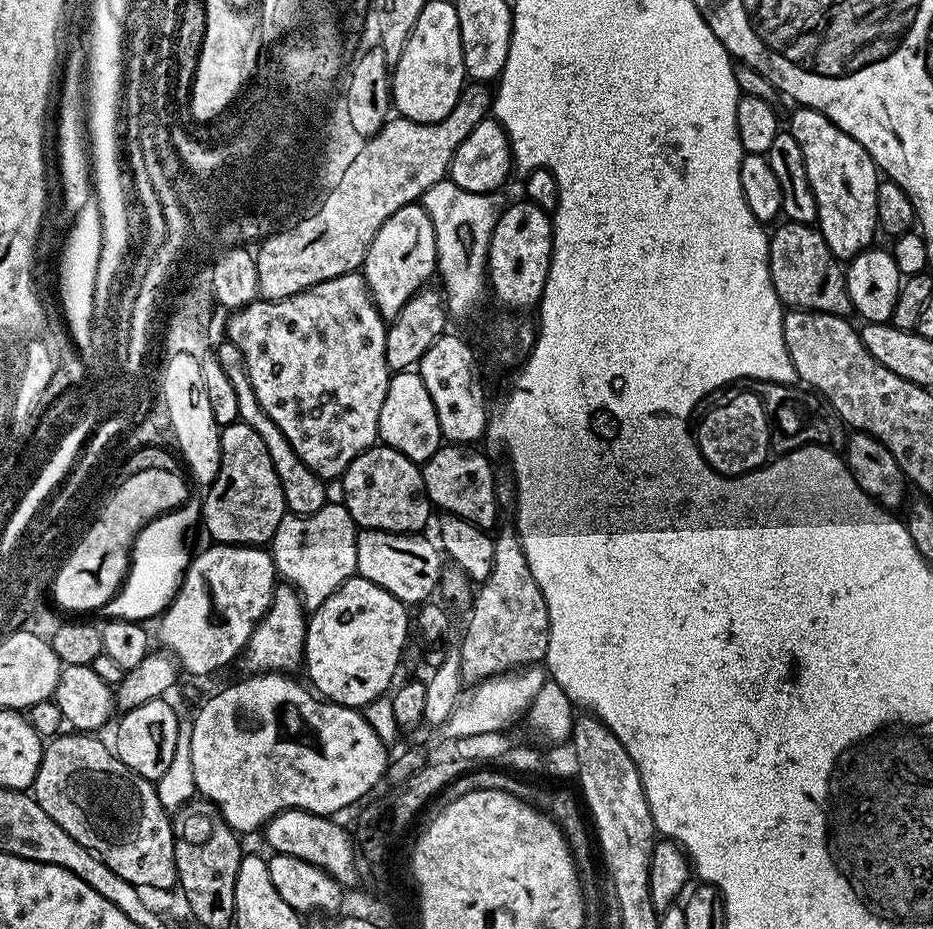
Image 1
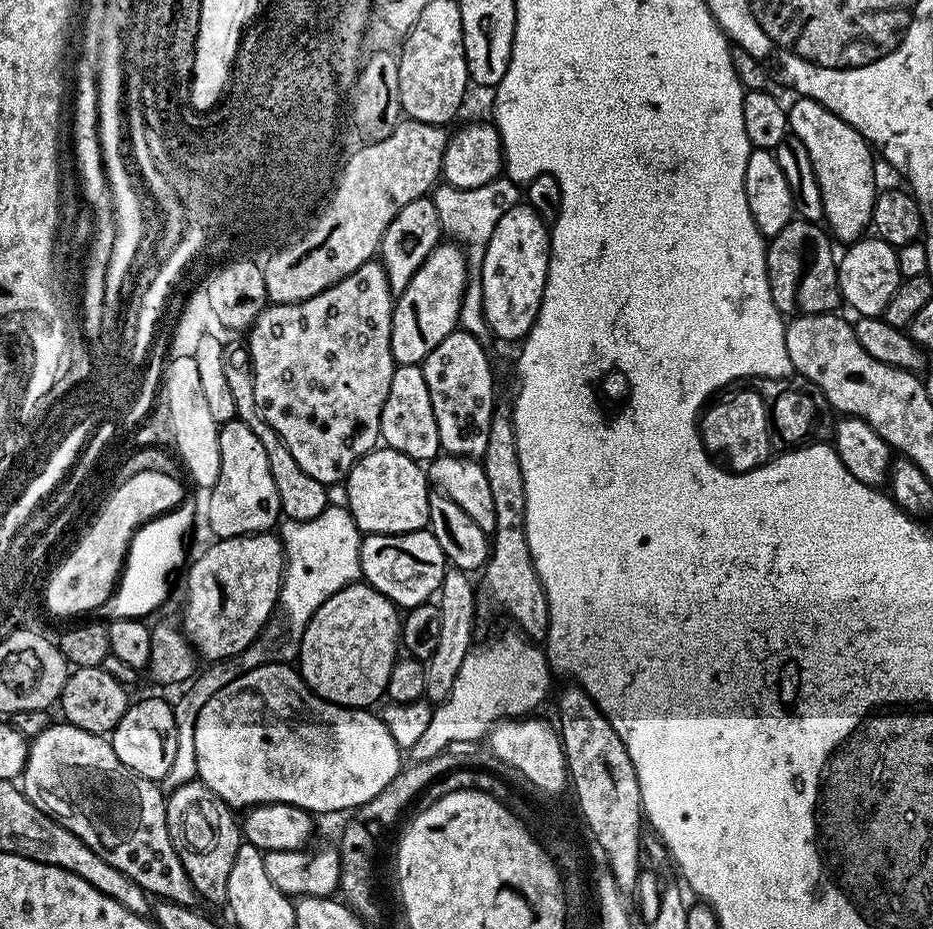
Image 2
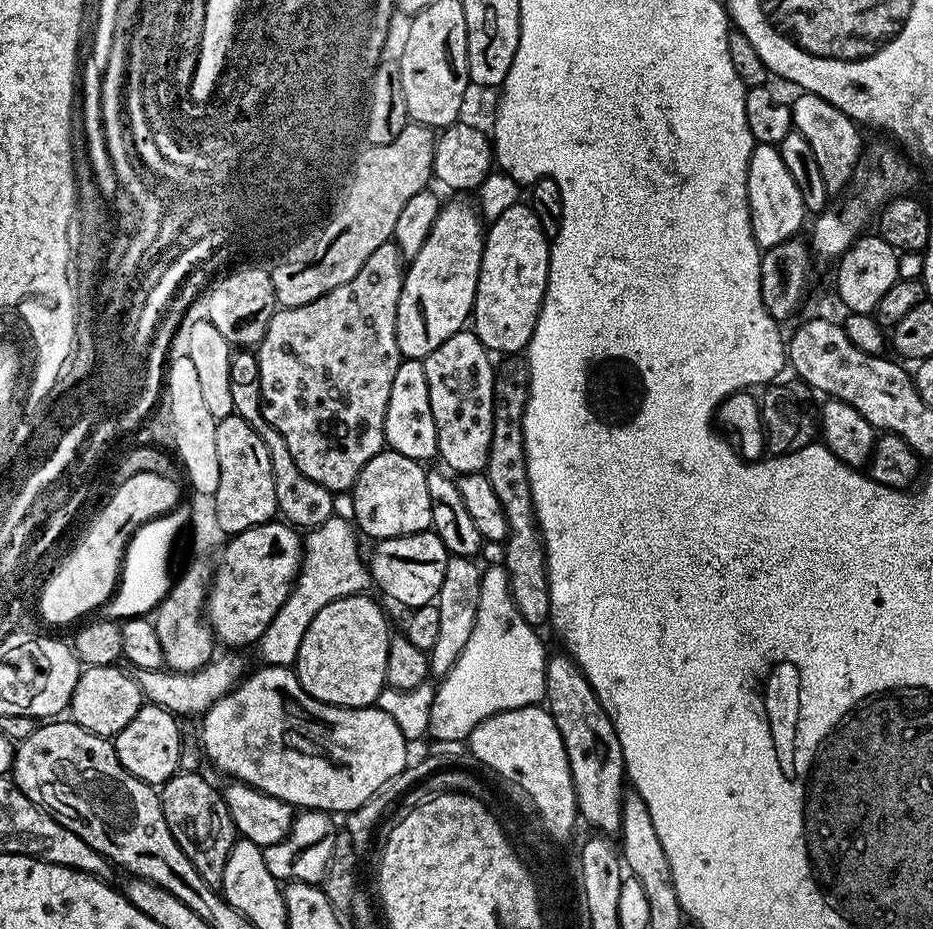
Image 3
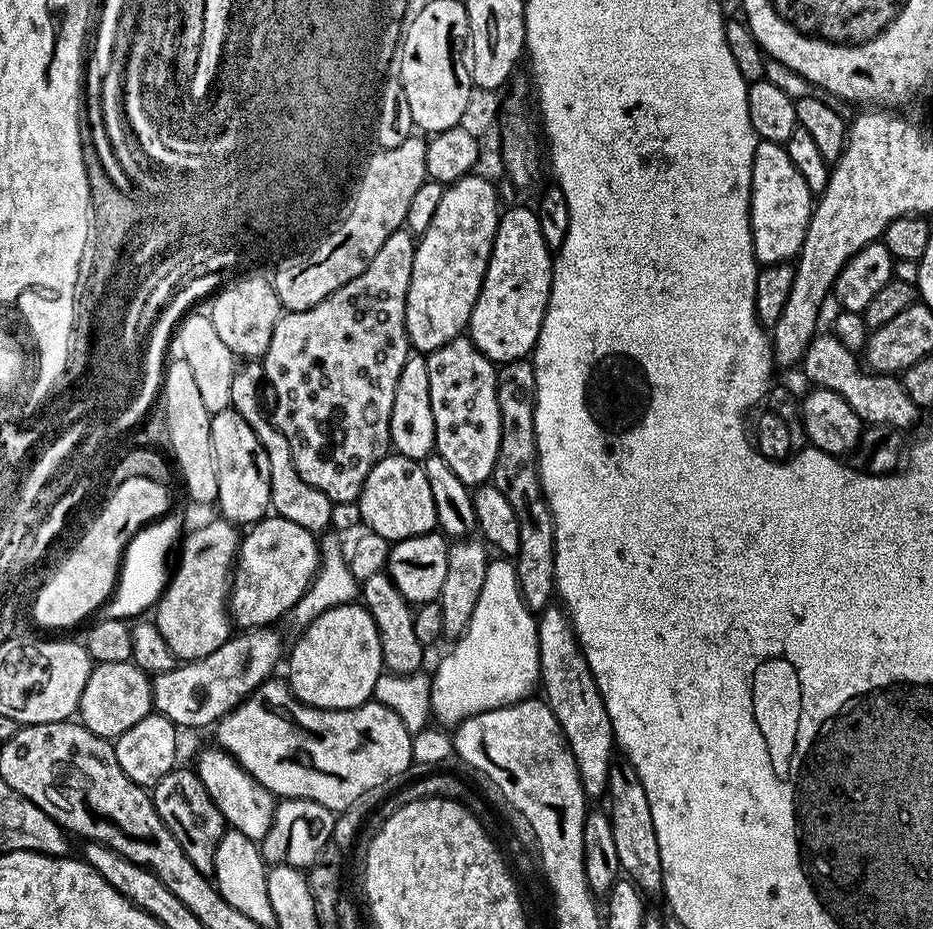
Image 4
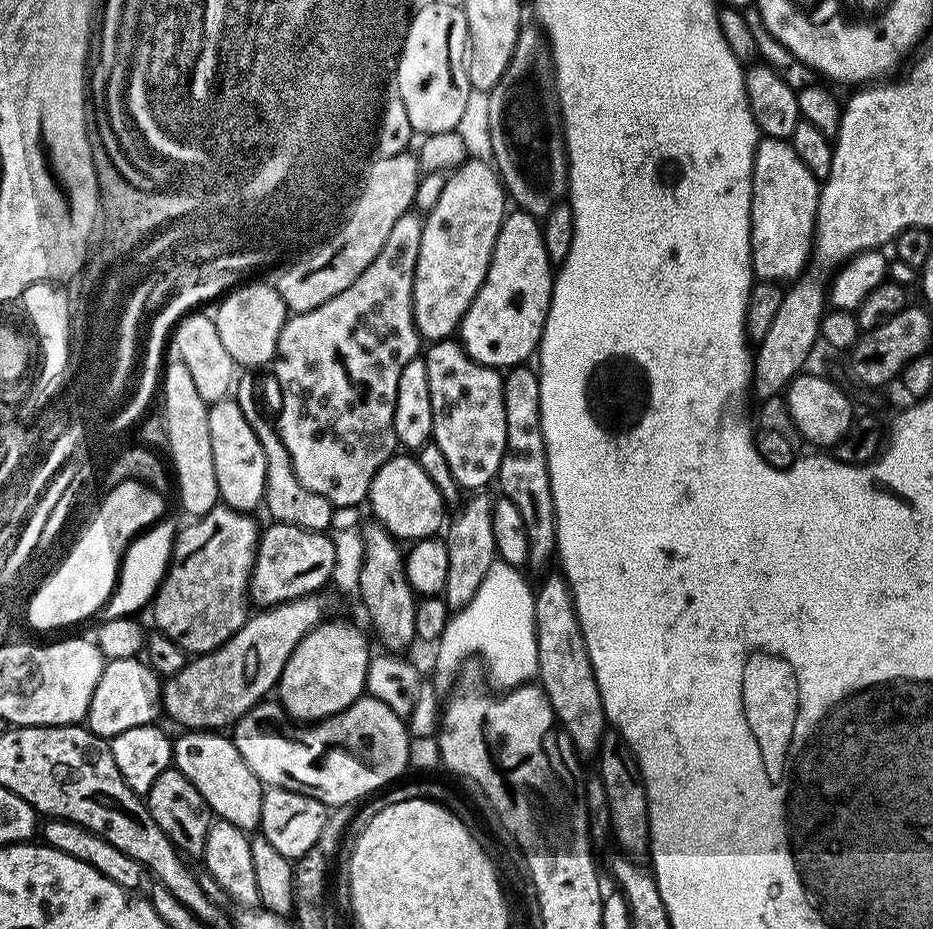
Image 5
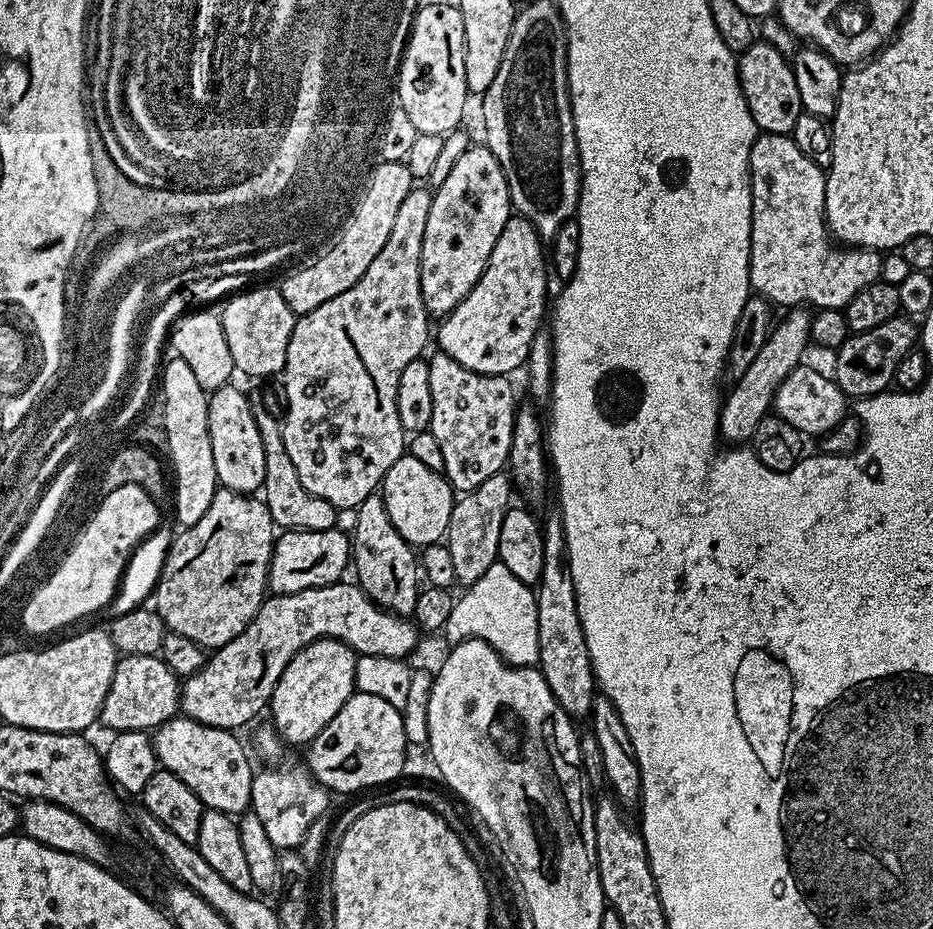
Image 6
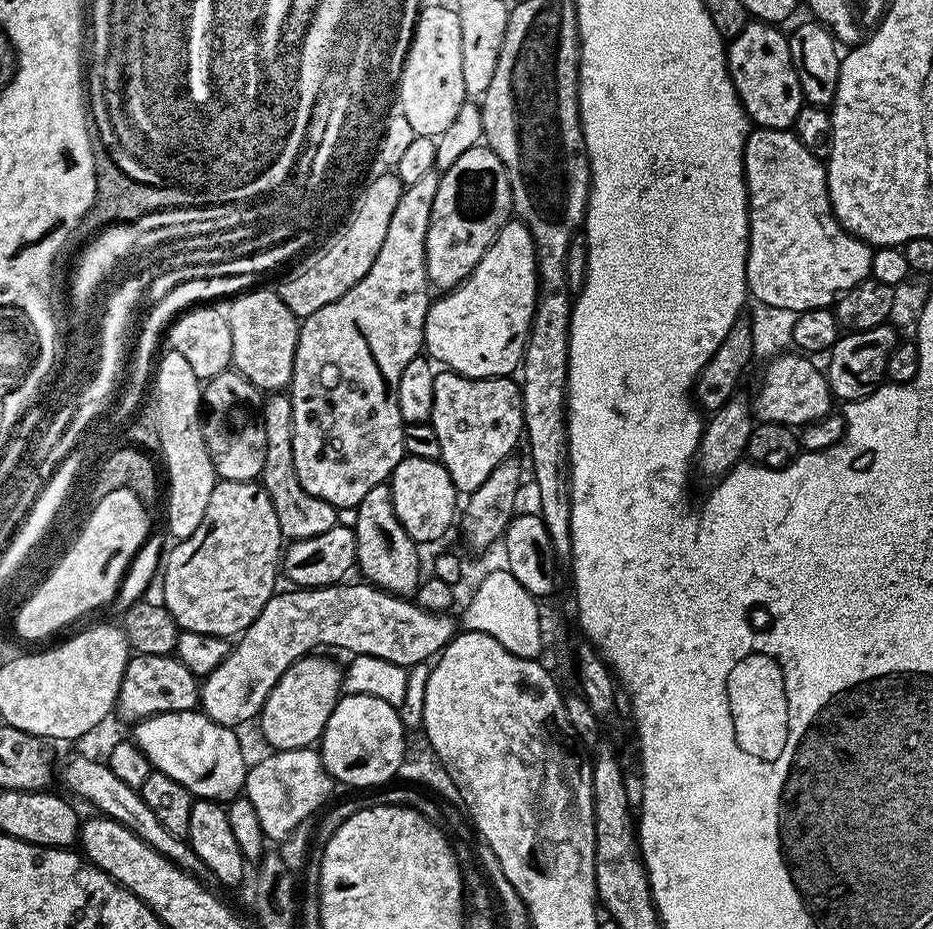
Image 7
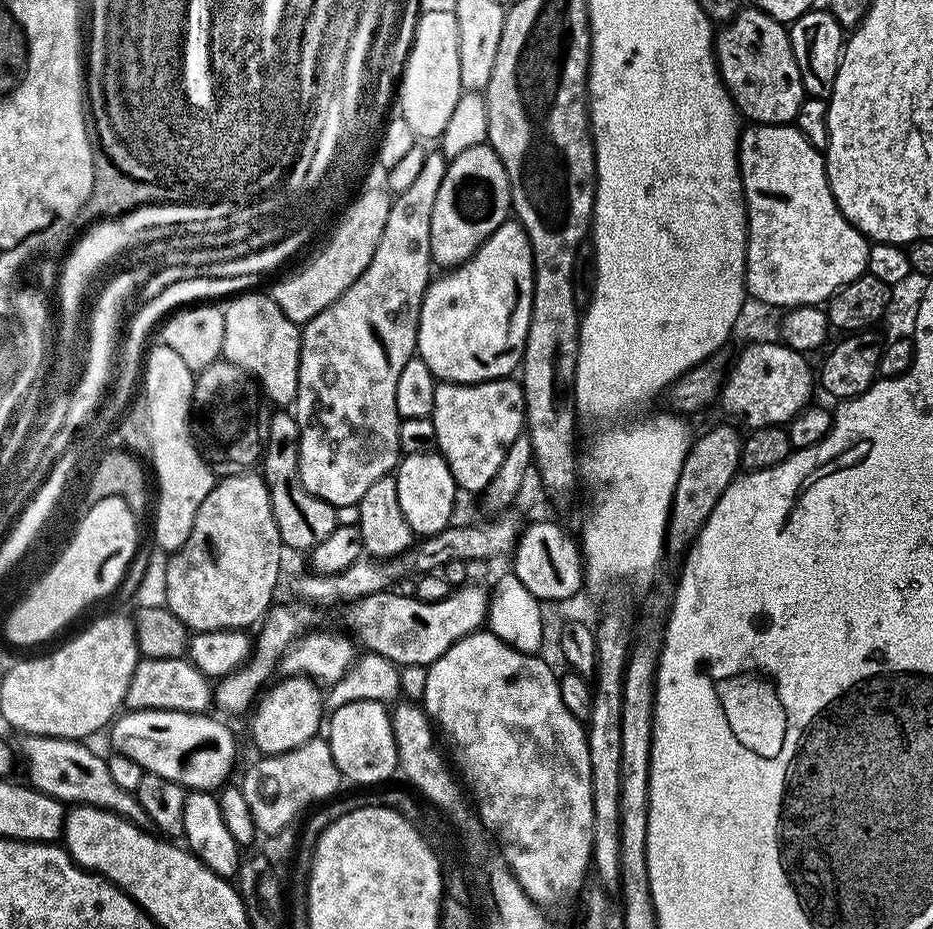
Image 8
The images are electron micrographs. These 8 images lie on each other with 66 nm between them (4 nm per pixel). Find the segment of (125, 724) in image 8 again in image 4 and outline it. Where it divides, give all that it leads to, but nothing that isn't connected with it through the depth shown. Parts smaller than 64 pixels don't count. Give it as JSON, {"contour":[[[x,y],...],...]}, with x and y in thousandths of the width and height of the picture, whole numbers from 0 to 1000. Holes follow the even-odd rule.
{"contour":[[[226,803],[208,821],[210,835],[221,846],[221,855],[234,868],[241,888],[250,896],[264,898],[264,902],[275,906],[282,904],[292,889],[292,882],[296,875],[297,858],[290,850],[281,846],[258,825],[251,815],[235,804]]]}

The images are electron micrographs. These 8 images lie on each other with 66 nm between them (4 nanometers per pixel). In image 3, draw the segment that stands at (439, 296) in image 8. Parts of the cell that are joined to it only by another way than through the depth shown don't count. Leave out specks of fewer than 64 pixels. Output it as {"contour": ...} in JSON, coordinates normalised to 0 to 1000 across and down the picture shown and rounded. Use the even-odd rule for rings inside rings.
{"contour":[[[558,217],[547,222],[547,226],[538,226],[538,230],[534,230],[534,235],[522,242],[514,283],[514,302],[510,305],[510,324],[504,344],[507,350],[510,348],[510,363],[519,369],[524,380],[557,381],[570,367],[587,307],[588,266],[589,258],[581,248],[581,239],[577,239],[577,230],[572,230],[565,219]]]}

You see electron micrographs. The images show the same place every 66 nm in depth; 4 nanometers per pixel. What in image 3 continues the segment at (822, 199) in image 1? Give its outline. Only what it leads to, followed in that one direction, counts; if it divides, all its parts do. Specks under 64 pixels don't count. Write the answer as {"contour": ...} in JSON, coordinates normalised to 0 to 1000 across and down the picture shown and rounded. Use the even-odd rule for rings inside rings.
{"contour":[[[859,98],[856,102],[847,112],[850,139],[857,142],[864,153],[868,153],[868,161],[872,161],[872,171],[877,174],[877,183],[881,183],[881,196],[885,196],[889,208],[896,209],[912,196],[913,188],[917,185],[917,175],[922,172],[923,139],[917,130],[880,103],[863,98]]]}

